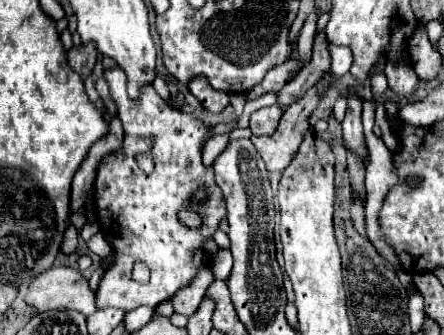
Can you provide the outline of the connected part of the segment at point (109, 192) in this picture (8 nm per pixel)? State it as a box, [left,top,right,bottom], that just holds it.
[94,66,226,312]

